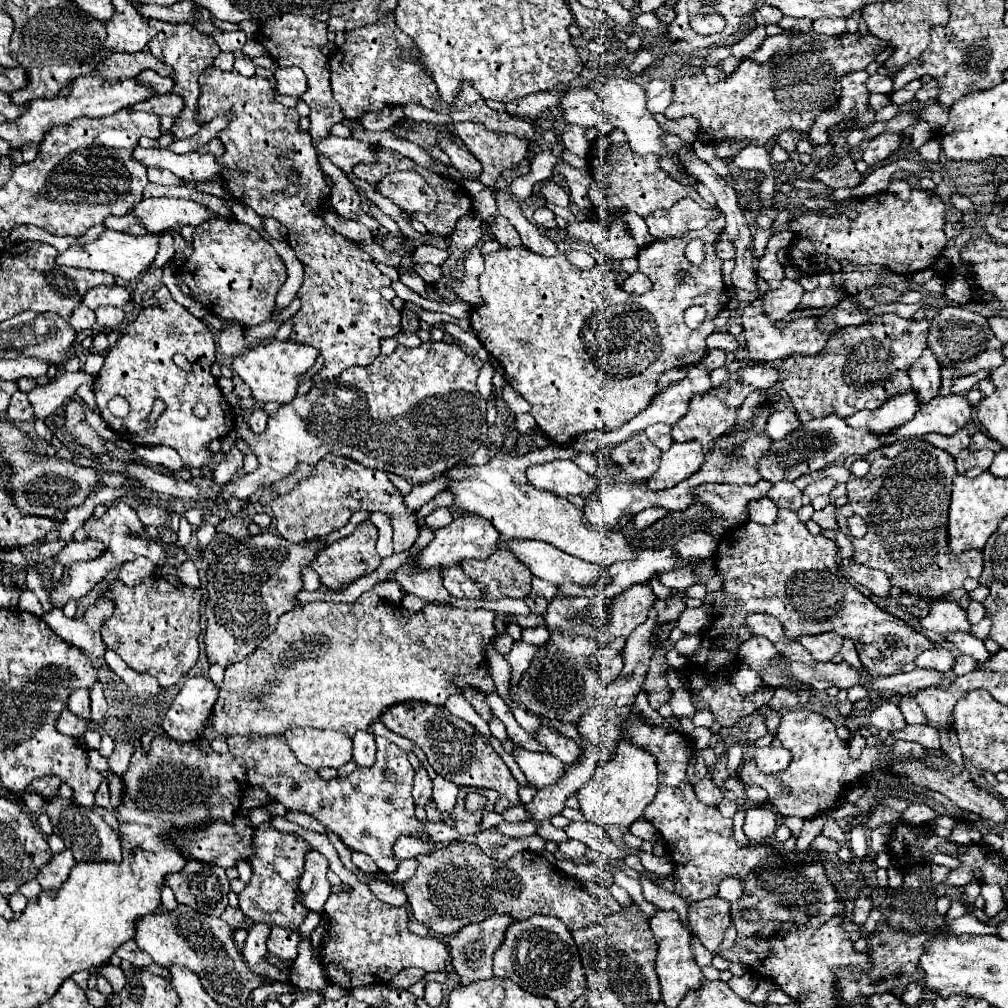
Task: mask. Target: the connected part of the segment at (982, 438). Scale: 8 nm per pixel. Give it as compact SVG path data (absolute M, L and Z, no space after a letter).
M975 432L973 436L971 436L971 446L969 446L971 450L979 450L979 448L989 448L989 450L993 450L993 452L999 452L1003 446L999 444L999 442L995 442L995 440L991 440L989 436L985 436L983 432Z

